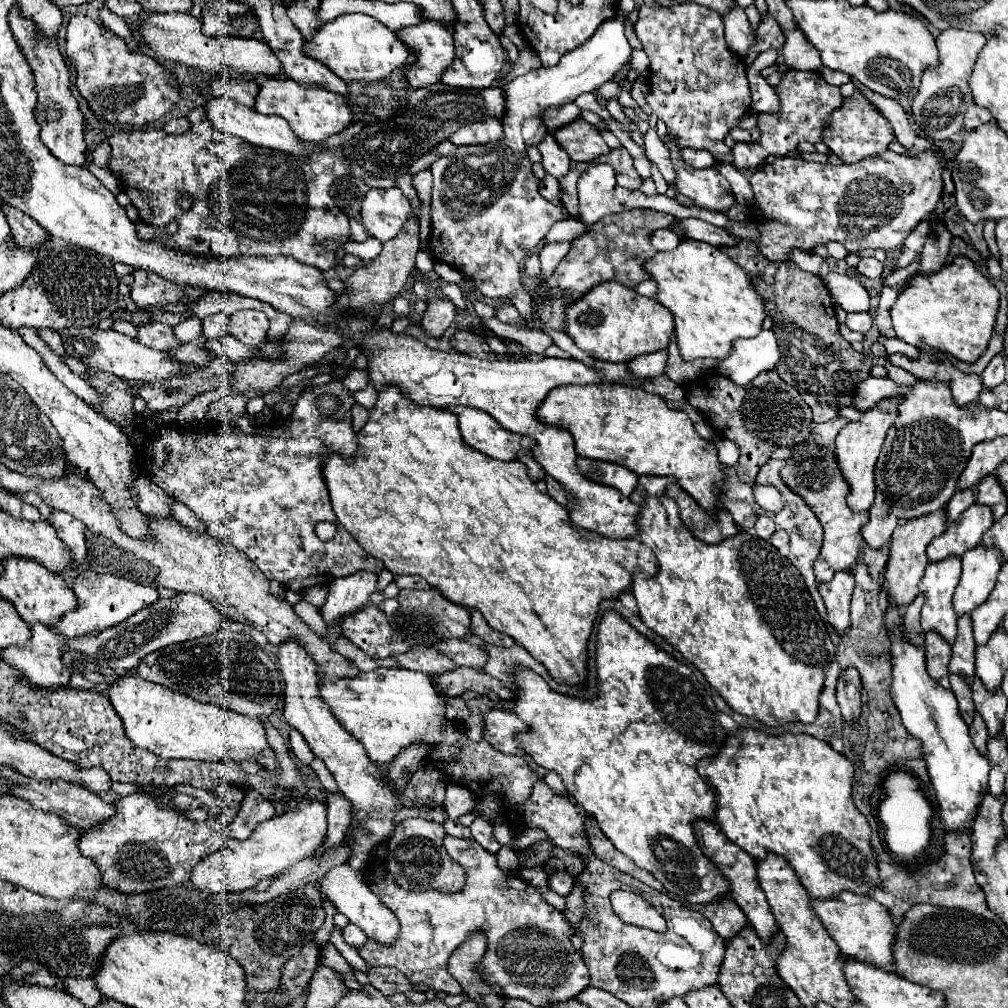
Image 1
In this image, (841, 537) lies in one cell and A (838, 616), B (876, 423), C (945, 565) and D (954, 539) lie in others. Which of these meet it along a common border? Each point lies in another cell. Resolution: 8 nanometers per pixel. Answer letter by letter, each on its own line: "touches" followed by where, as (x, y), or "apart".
A: touches (834, 573)
B: touches (847, 483)
C: apart
D: apart

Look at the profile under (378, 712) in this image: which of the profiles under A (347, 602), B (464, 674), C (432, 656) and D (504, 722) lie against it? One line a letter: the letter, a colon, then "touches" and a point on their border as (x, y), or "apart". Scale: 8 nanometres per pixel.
A: apart
B: touches (440, 693)
C: touches (415, 670)
D: touches (502, 751)

